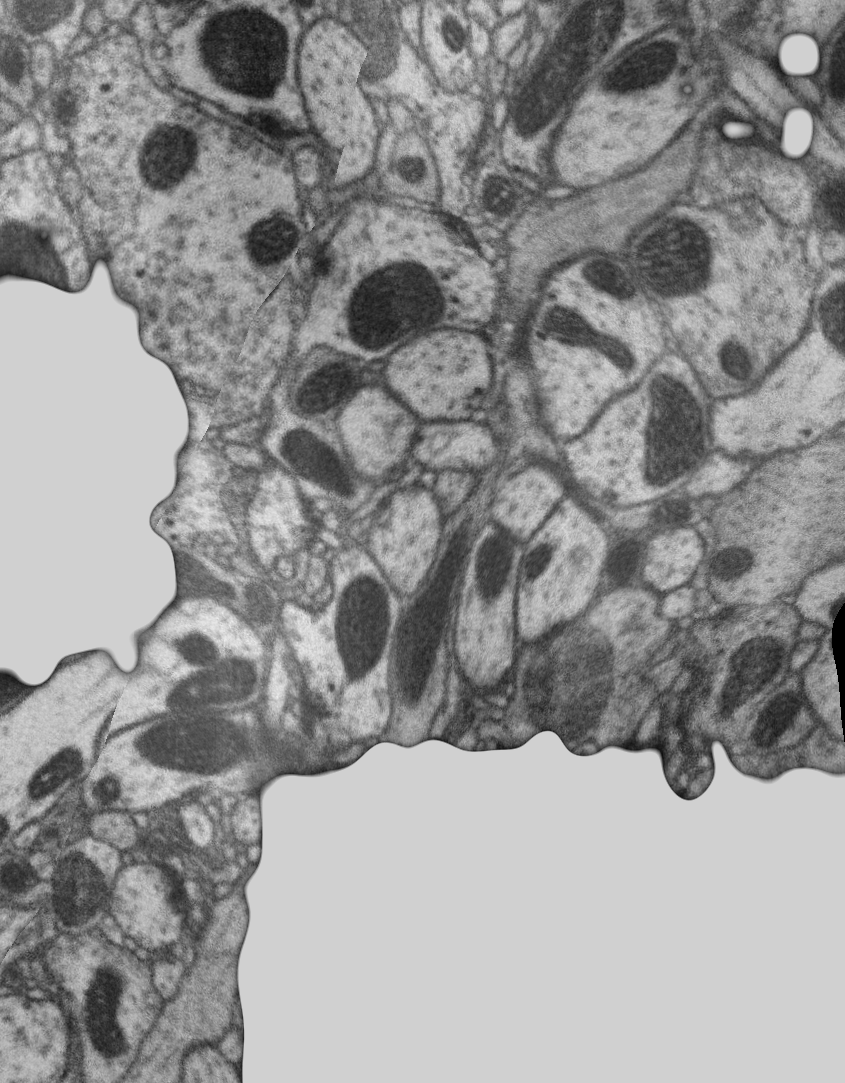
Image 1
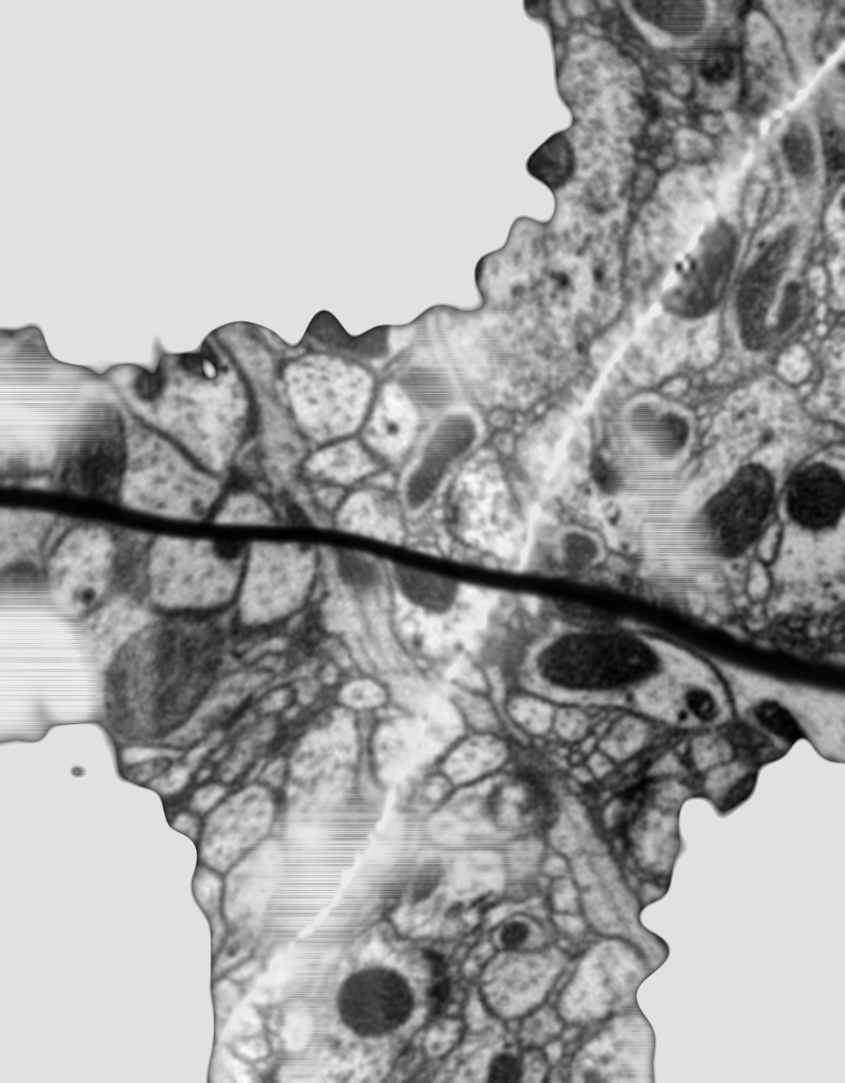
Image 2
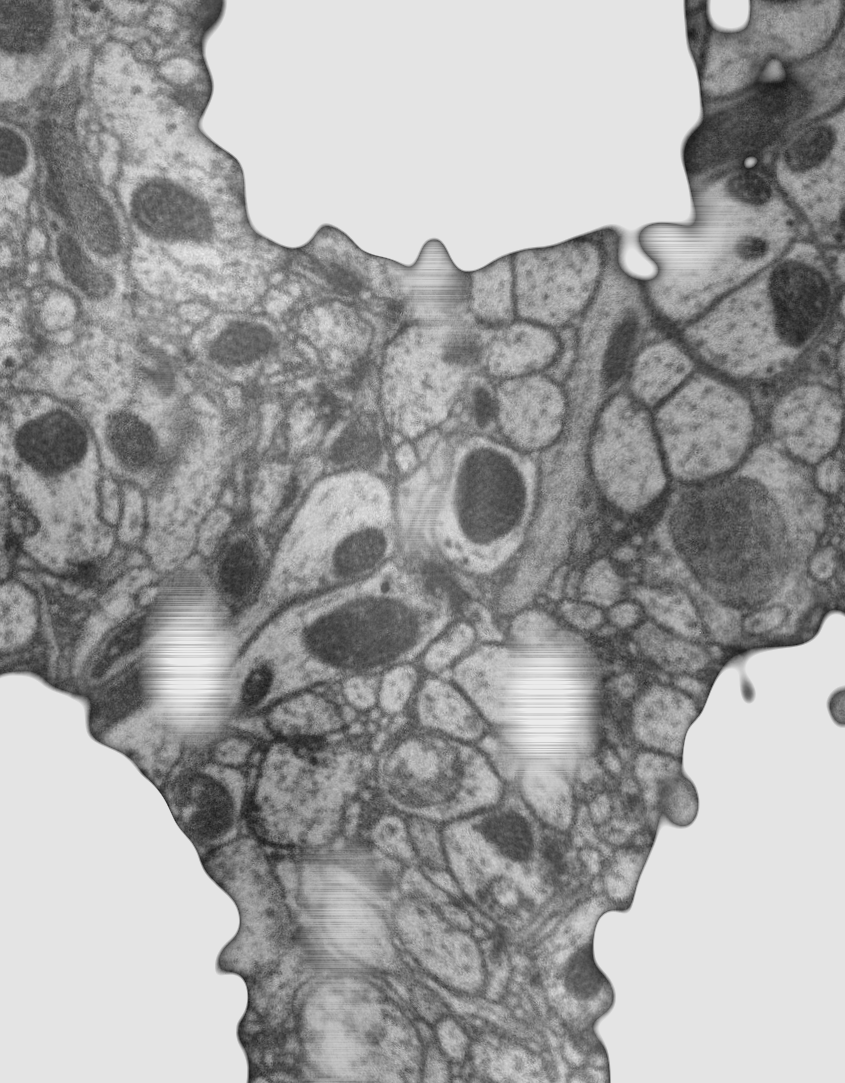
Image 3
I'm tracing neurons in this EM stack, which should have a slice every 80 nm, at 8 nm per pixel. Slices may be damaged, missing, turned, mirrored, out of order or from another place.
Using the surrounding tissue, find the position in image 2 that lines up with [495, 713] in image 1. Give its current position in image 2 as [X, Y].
[258, 667]

